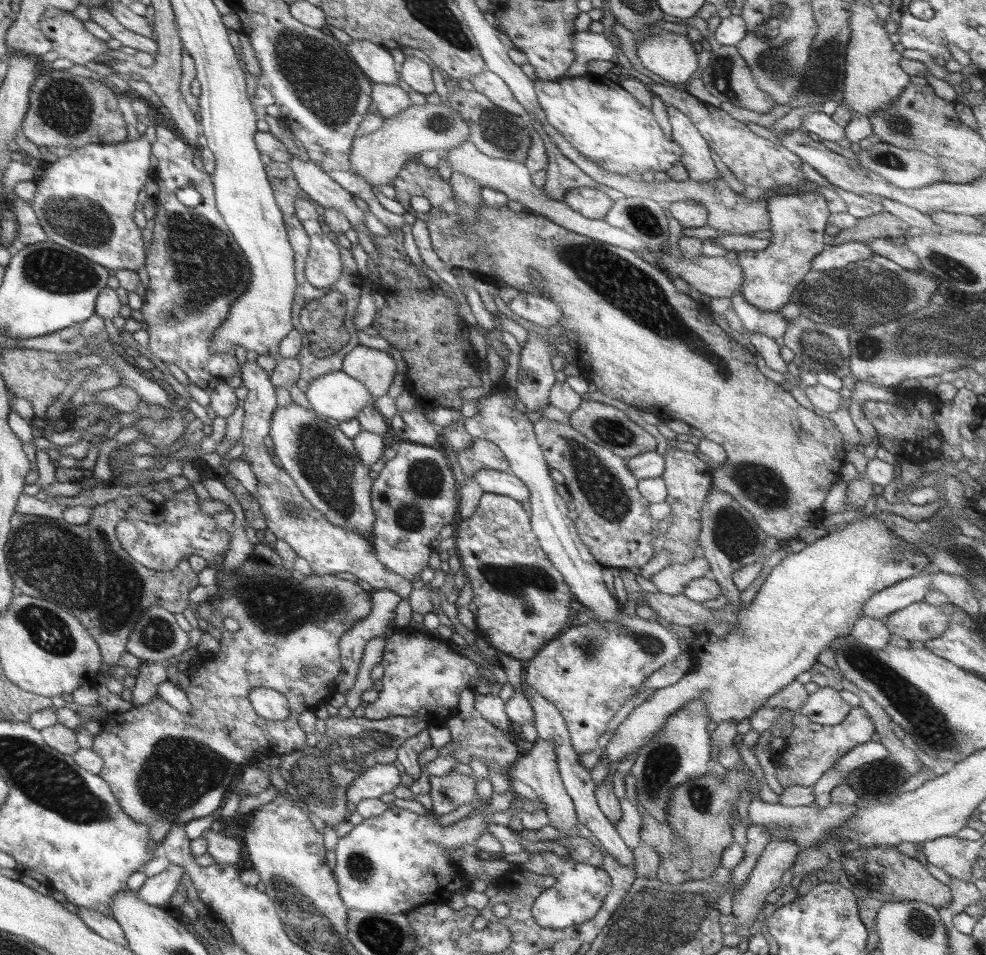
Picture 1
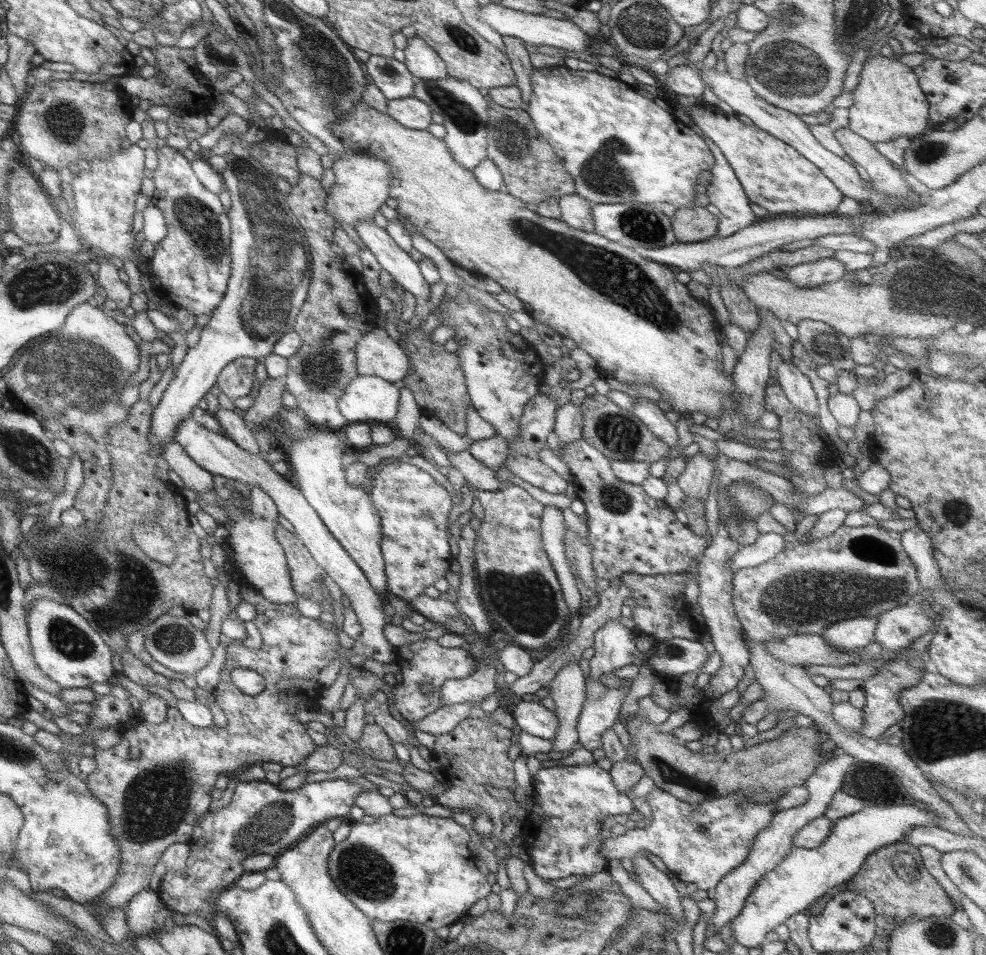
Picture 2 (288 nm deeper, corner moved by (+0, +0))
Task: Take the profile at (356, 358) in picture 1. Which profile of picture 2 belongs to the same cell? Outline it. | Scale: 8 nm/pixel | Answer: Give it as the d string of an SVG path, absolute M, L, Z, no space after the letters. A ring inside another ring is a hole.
M379 326L357 342L353 358L359 376L375 376L387 382L395 382L405 378L409 372L405 350L393 342Z

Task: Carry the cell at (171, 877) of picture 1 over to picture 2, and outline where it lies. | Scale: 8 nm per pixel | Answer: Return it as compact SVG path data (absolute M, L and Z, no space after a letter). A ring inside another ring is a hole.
M143 890L135 894L123 908L125 908L127 926L129 926L131 936L153 936L155 934L157 924L153 922L153 916L161 908L161 900L157 892Z

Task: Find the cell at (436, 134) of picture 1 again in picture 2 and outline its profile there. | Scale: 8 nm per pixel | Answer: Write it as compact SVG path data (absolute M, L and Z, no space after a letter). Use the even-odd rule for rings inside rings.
M345 154L343 158L333 162L331 170L335 174L335 182L327 190L327 204L325 204L327 216L333 218L335 224L349 224L351 228L355 228L357 222L373 220L379 206L383 206L385 200L389 198L389 182L391 182L389 168L373 156Z

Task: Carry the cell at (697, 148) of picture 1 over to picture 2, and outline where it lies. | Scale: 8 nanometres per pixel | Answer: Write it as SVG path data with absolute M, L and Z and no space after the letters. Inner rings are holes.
M699 136L707 150L713 156L713 166L711 166L711 182L705 186L705 198L709 200L711 206L715 206L721 214L719 218L719 228L717 236L731 236L737 230L743 230L751 224L757 222L753 212L749 210L749 198L745 196L733 168L725 162L721 152L703 136Z

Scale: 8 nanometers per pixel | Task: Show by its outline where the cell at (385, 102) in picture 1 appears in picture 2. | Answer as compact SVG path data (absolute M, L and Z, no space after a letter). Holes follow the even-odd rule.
M417 98L387 100L387 116L407 130L427 130L431 122L431 110Z

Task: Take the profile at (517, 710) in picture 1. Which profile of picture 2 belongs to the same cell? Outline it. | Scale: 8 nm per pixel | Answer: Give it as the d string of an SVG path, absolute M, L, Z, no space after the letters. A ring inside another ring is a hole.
M517 700L515 706L509 708L509 714L511 714L513 722L521 728L523 734L531 734L531 736L537 736L543 740L555 738L557 718L553 716L553 712L543 708L543 704L539 700L533 700L533 702Z

